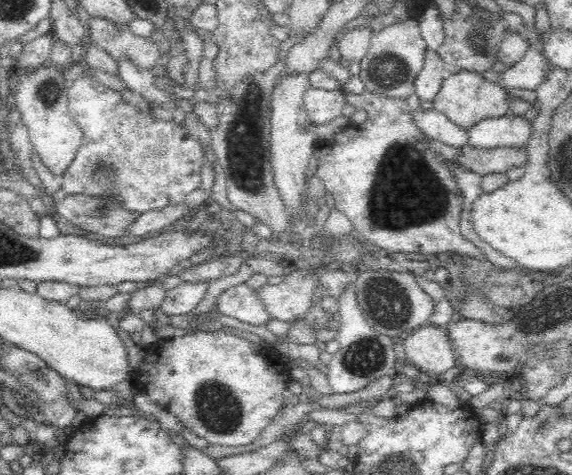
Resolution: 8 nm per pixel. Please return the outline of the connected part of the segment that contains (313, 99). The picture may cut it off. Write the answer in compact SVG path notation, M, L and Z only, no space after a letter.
M309 87L304 90L303 111L313 126L328 124L343 116L342 110L347 105L341 90L323 90Z

